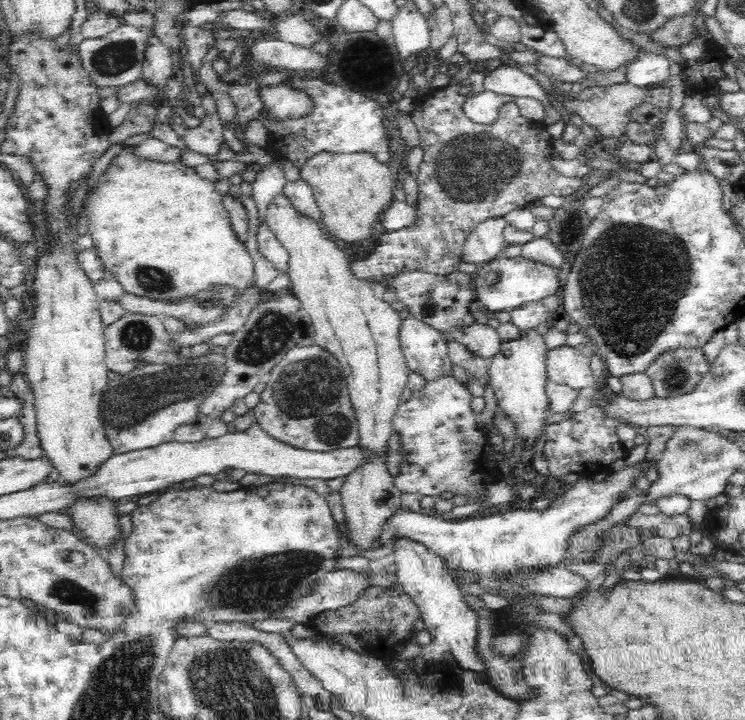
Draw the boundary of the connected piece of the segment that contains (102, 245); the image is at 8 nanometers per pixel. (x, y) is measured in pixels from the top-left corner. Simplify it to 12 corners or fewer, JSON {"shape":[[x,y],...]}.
{"shape":[[124,146],[86,230],[135,296],[253,286],[221,193]]}

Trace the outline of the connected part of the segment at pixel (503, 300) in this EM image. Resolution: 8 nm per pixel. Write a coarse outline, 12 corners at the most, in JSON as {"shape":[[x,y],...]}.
{"shape":[[496,257],[471,277],[489,315],[558,292],[562,273]]}

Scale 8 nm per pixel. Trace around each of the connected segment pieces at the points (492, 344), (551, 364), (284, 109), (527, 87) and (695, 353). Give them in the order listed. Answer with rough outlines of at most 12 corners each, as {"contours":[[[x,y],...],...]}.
{"contours":[[[473,323],[446,334],[472,353],[492,360],[503,341],[496,329]],[[570,346],[549,350],[547,376],[578,391],[601,383],[589,357]],[[280,83],[260,95],[277,119],[305,115],[313,107],[307,94]],[[514,63],[494,64],[486,91],[546,102],[546,91]],[[702,349],[660,356],[644,374],[658,398],[694,391],[709,371]]]}

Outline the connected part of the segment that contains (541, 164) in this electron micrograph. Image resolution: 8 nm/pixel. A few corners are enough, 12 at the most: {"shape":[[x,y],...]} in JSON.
{"shape":[[460,83],[411,113],[415,221],[350,254],[361,281],[456,275],[472,230],[581,178],[547,163],[544,121],[488,124]]}

